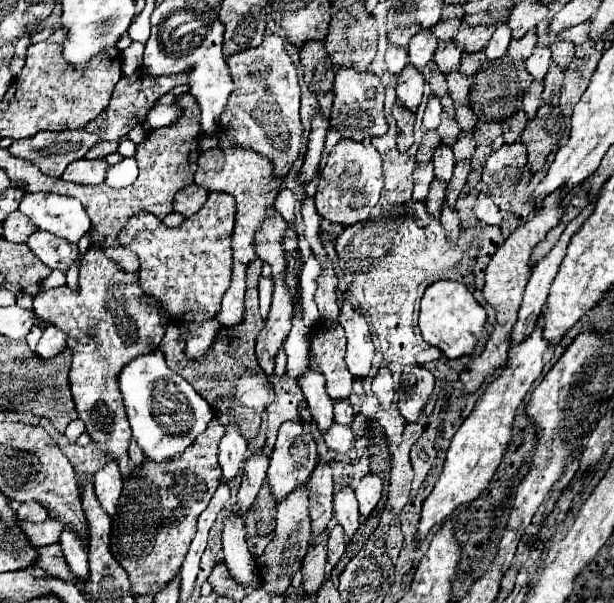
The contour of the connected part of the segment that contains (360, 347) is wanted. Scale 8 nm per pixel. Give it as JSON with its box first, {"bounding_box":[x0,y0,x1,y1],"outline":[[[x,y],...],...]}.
{"bounding_box":[338,302,374,380],"outline":[[[342,302],[338,322],[346,332],[346,366],[354,378],[364,380],[370,372],[370,362],[374,356],[374,344],[370,340],[370,328],[348,302]]]}

